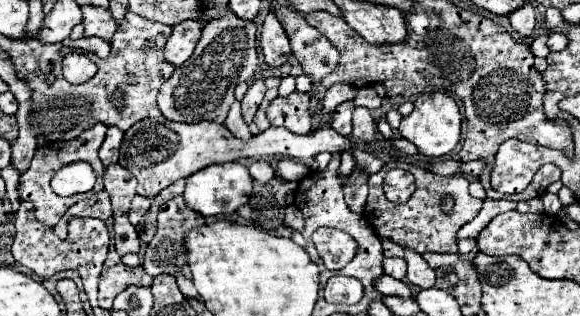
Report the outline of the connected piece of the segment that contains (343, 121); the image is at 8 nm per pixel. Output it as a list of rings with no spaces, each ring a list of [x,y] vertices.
[[[343,102],[343,104],[337,106],[335,118],[333,118],[333,124],[331,124],[331,126],[333,126],[339,134],[345,134],[345,136],[351,134],[351,114],[353,114],[353,108],[355,108],[353,102]]]

